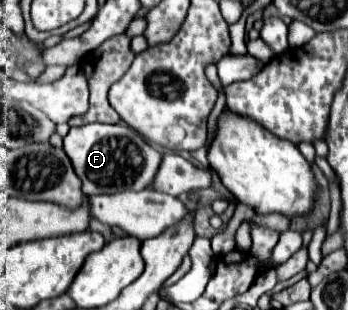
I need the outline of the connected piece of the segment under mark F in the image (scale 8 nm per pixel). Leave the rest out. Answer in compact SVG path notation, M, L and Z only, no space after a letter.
M89 123L83 127L73 127L63 139L63 149L73 163L77 177L81 179L83 195L147 189L147 185L155 179L161 161L161 153L155 151L127 123L117 123L117 125Z

